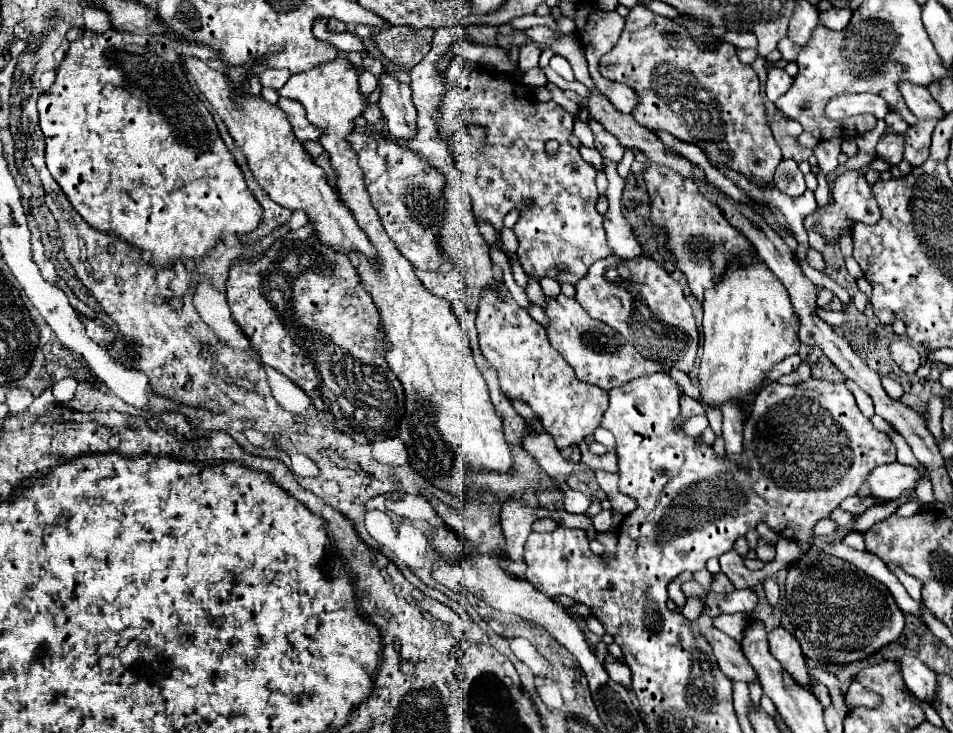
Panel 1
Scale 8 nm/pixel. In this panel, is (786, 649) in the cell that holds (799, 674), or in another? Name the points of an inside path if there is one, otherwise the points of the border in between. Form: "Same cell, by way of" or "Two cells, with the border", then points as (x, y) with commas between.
Same cell, by way of (790, 662)

